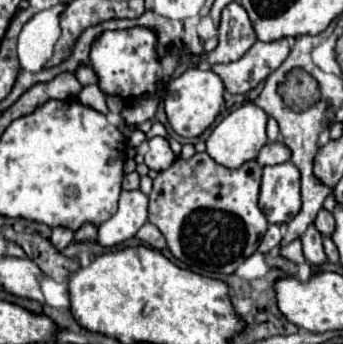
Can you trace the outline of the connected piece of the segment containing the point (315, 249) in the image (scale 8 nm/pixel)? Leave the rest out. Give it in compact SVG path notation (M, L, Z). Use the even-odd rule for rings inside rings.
M308 227L308 231L304 231L304 235L300 237L302 247L304 247L304 257L310 265L322 265L326 261L326 253L322 247L322 233L314 227Z

